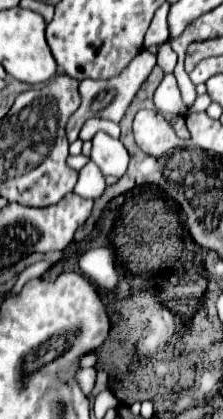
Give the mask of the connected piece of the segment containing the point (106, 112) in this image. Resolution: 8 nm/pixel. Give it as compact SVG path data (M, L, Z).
M142 50L142 52L126 66L126 70L122 70L118 76L108 78L108 80L88 80L88 78L82 80L80 86L78 86L78 90L80 90L80 100L82 100L82 102L80 102L80 108L72 114L72 118L70 118L68 124L66 124L68 142L74 142L74 140L78 138L78 132L80 132L82 124L84 124L88 118L92 118L92 116L96 116L96 118L108 118L108 120L112 120L112 122L120 122L122 116L124 116L124 112L126 112L126 108L130 106L132 98L136 96L138 88L140 88L142 82L150 76L150 72L152 72L154 66L156 66L156 56L150 54L148 50Z

